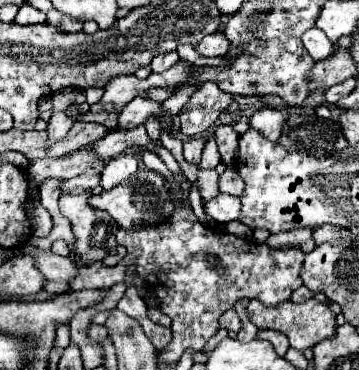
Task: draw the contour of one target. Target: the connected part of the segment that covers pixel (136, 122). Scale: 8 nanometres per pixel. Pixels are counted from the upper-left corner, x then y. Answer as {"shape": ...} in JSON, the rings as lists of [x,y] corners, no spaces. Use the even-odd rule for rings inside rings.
{"shape":[[[138,96],[138,98],[134,98],[132,102],[128,102],[124,106],[124,110],[120,112],[118,122],[120,122],[122,130],[130,130],[130,128],[146,124],[148,118],[160,118],[164,114],[166,114],[166,110],[164,110],[162,104]]]}

